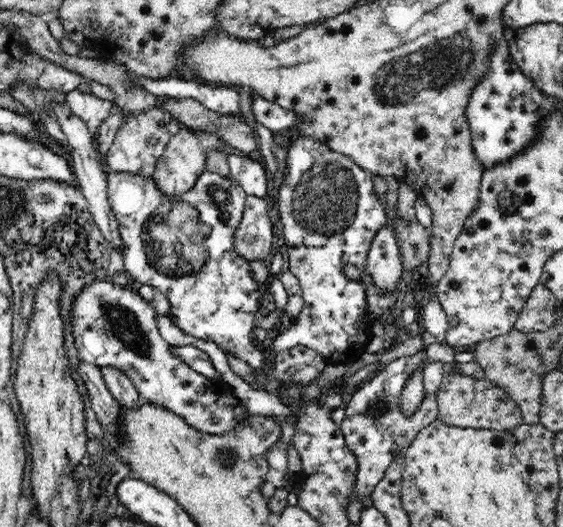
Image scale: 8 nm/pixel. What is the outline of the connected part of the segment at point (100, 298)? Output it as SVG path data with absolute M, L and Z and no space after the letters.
M110 281L94 282L75 296L75 302L71 306L71 325L73 325L71 336L75 343L74 348L77 348L82 360L92 364L93 367L99 367L100 370L113 367L117 371L124 372L139 391L142 402L173 412L199 432L216 435L226 433L236 424L237 419L244 419L247 416L247 410L237 400L231 386L222 378L207 378L179 359L171 344L167 343L157 329L157 315L159 314L138 293L133 283L122 288Z

